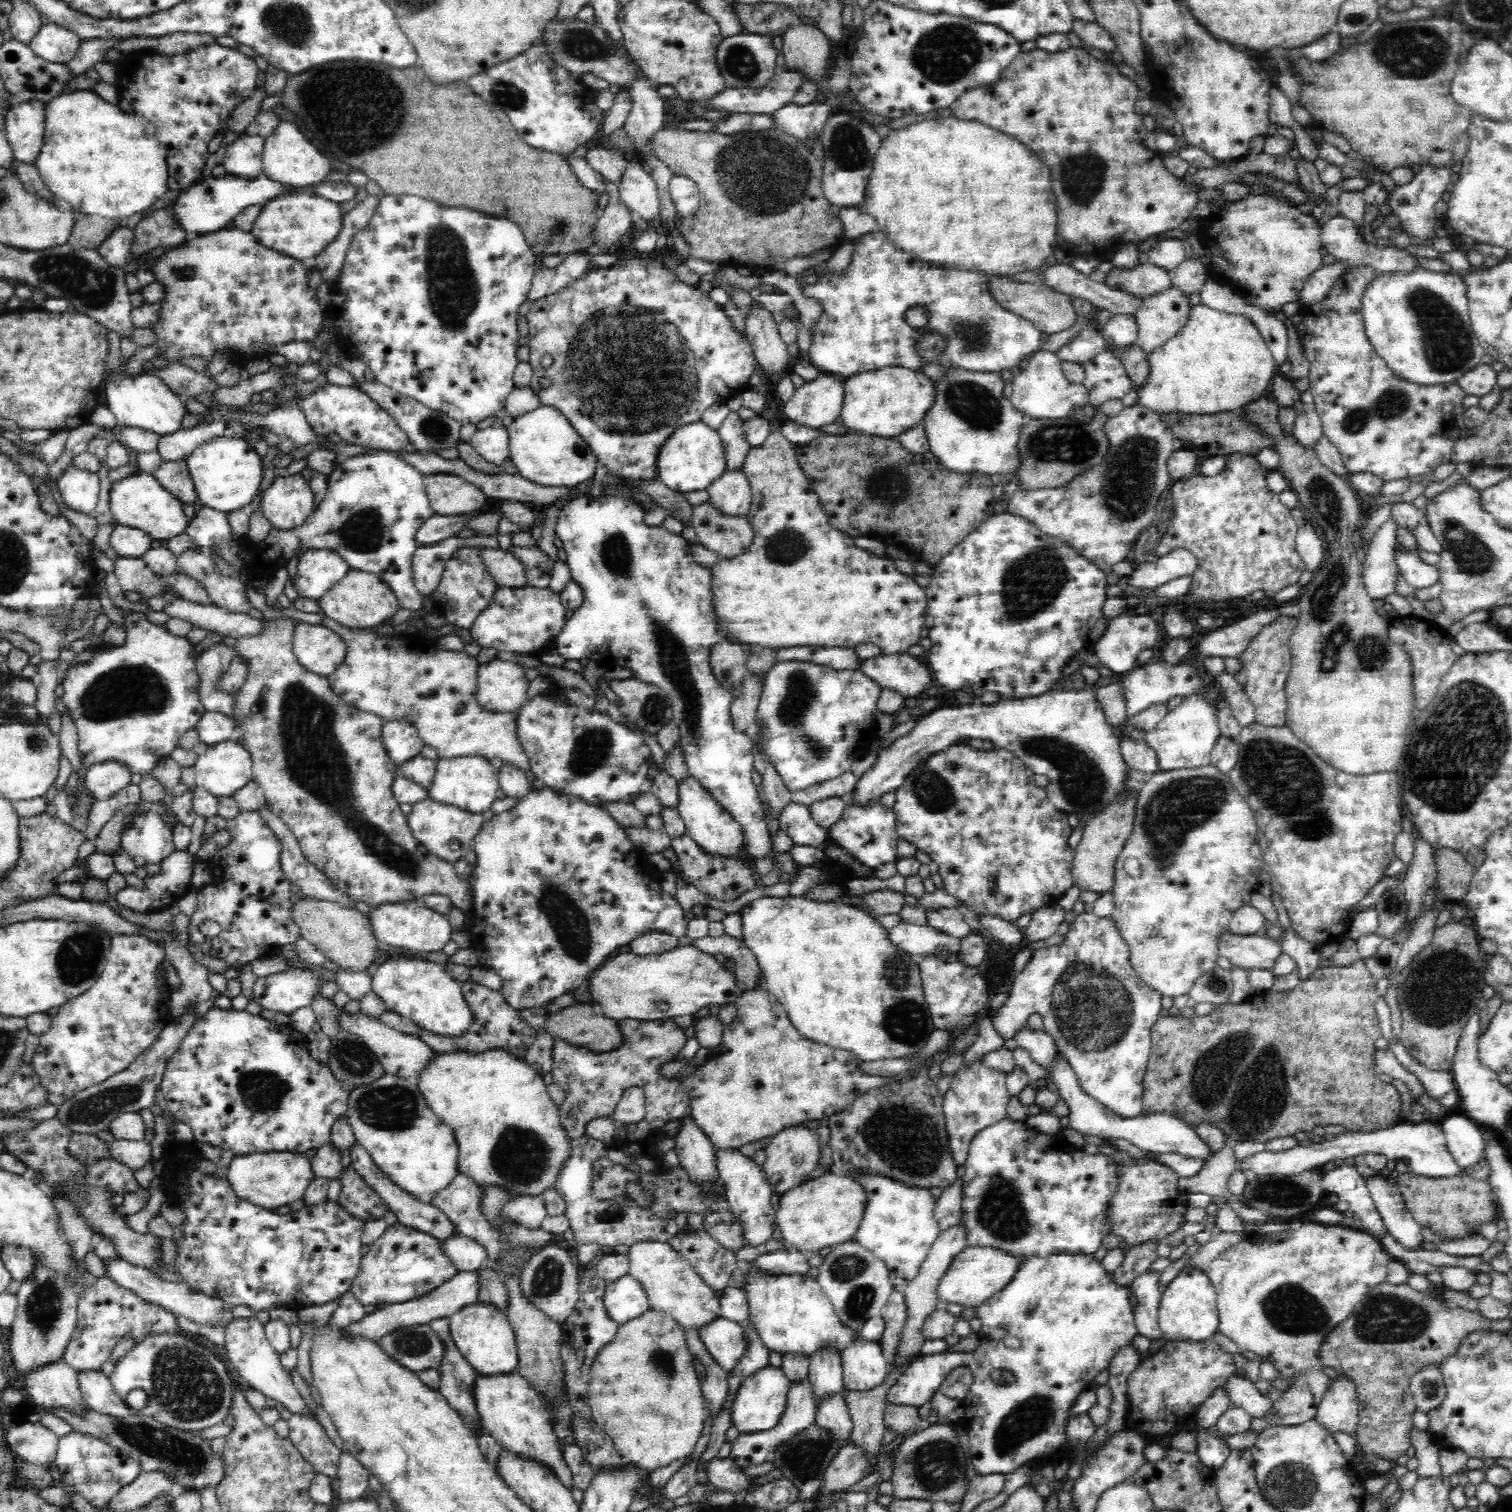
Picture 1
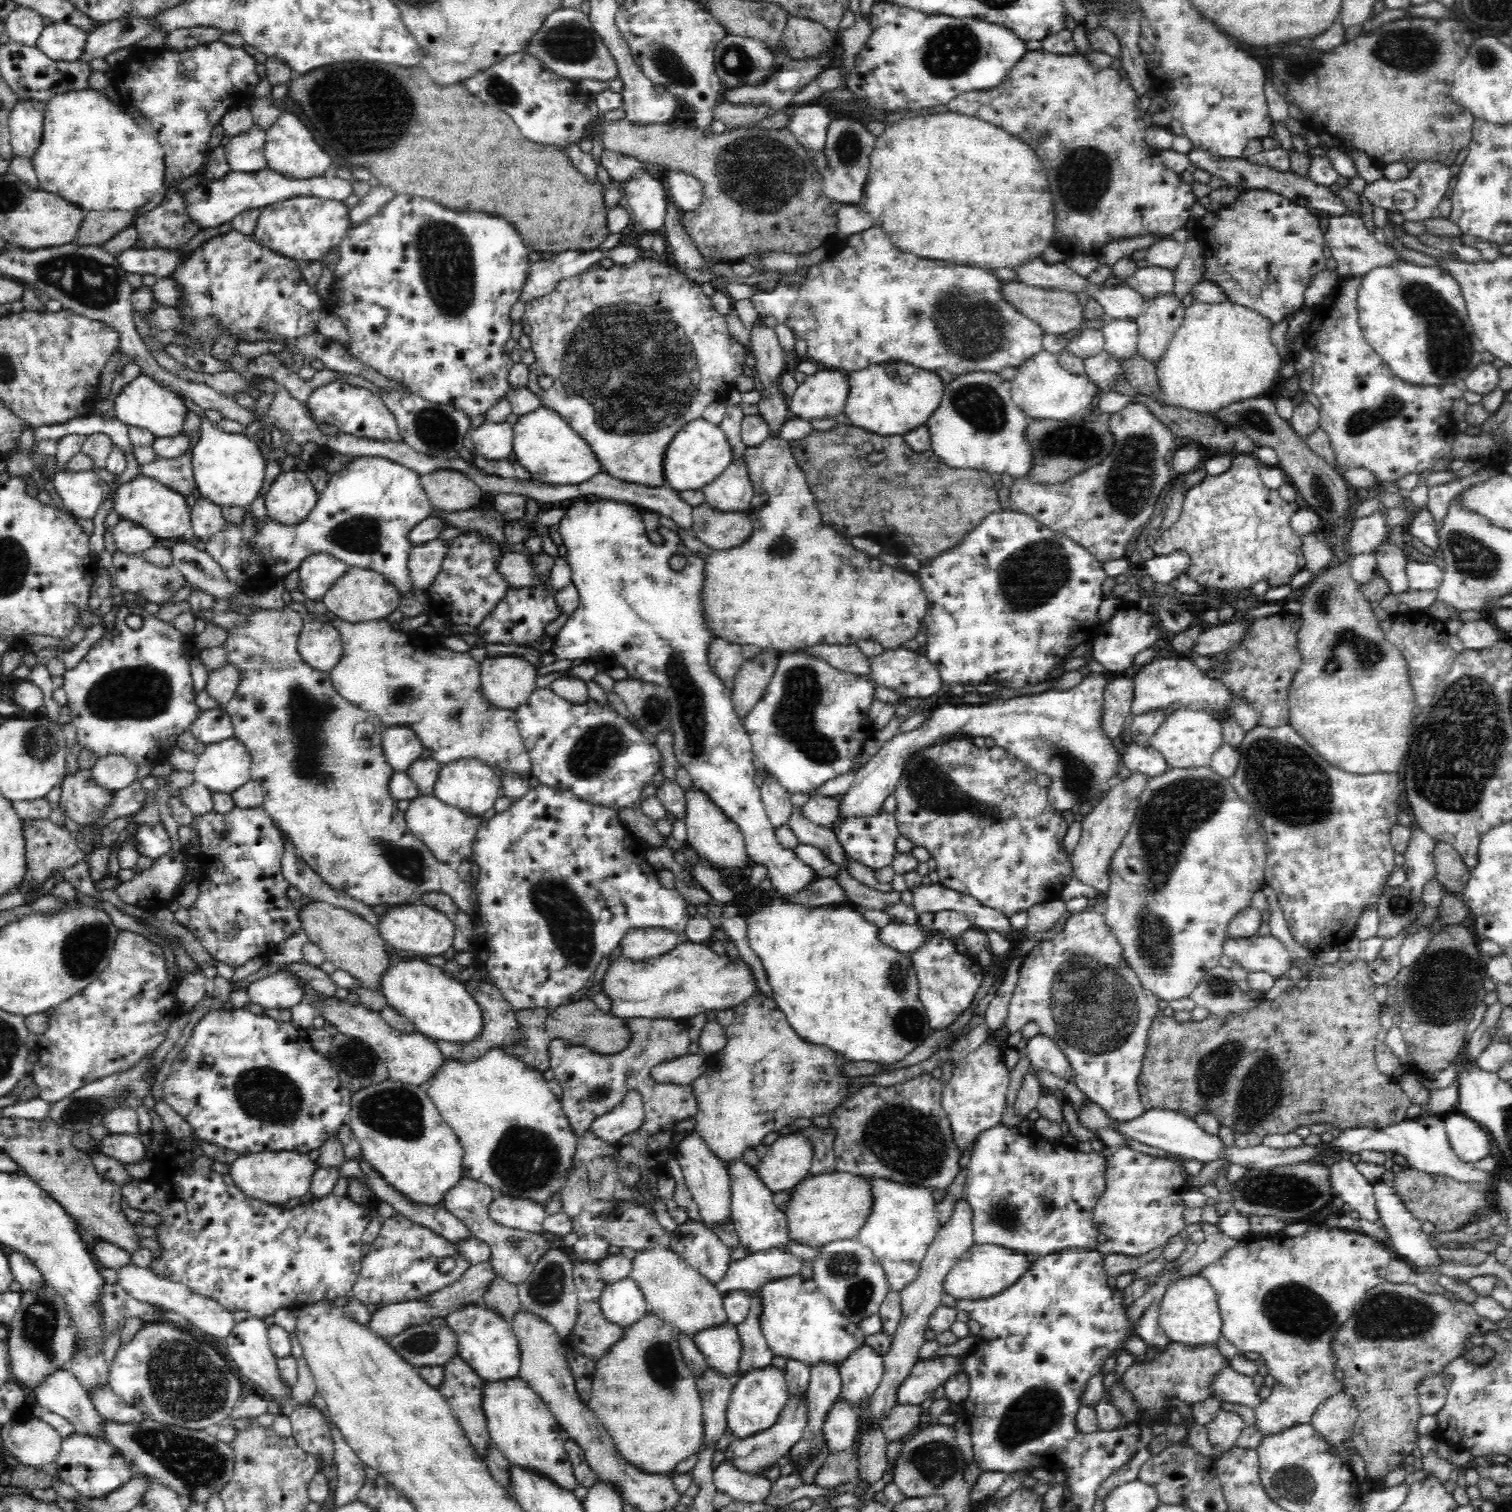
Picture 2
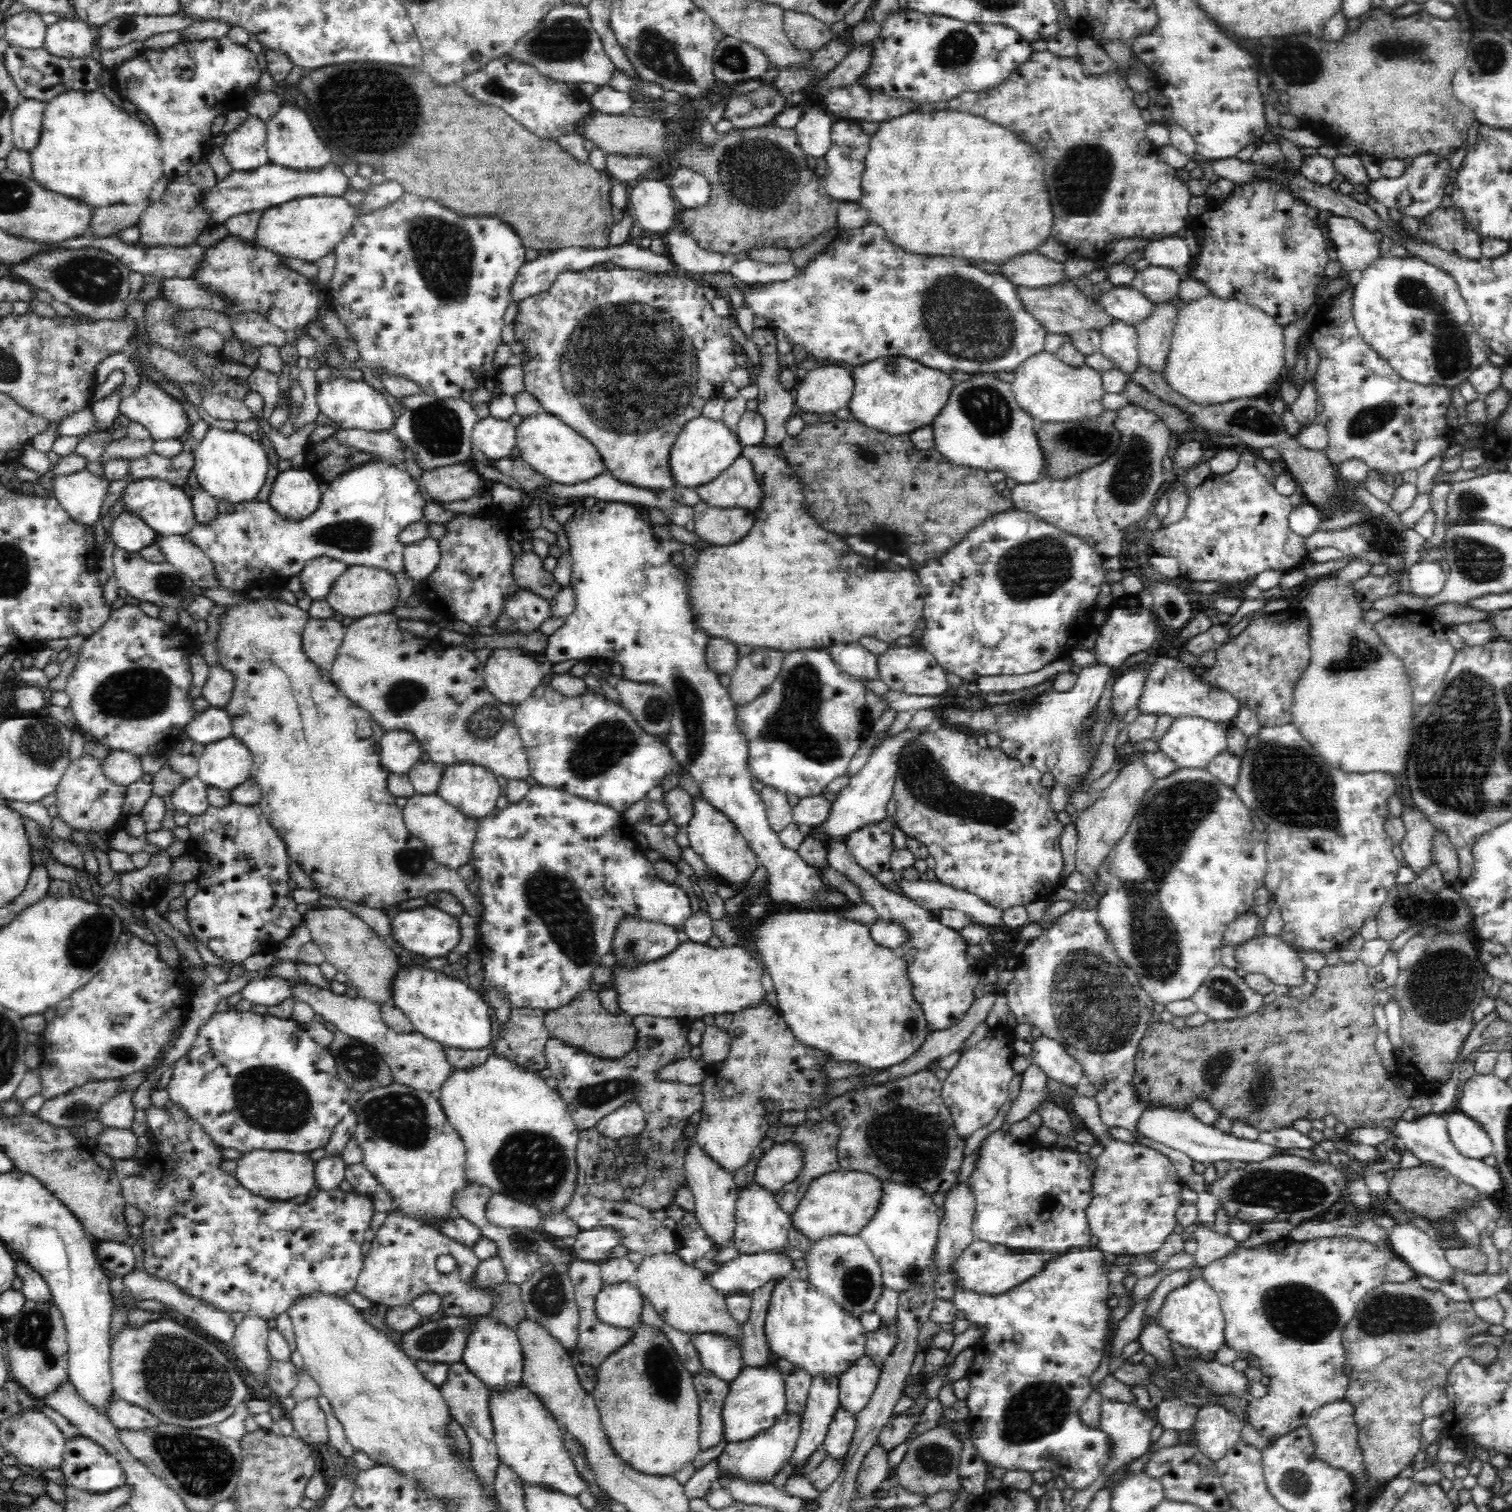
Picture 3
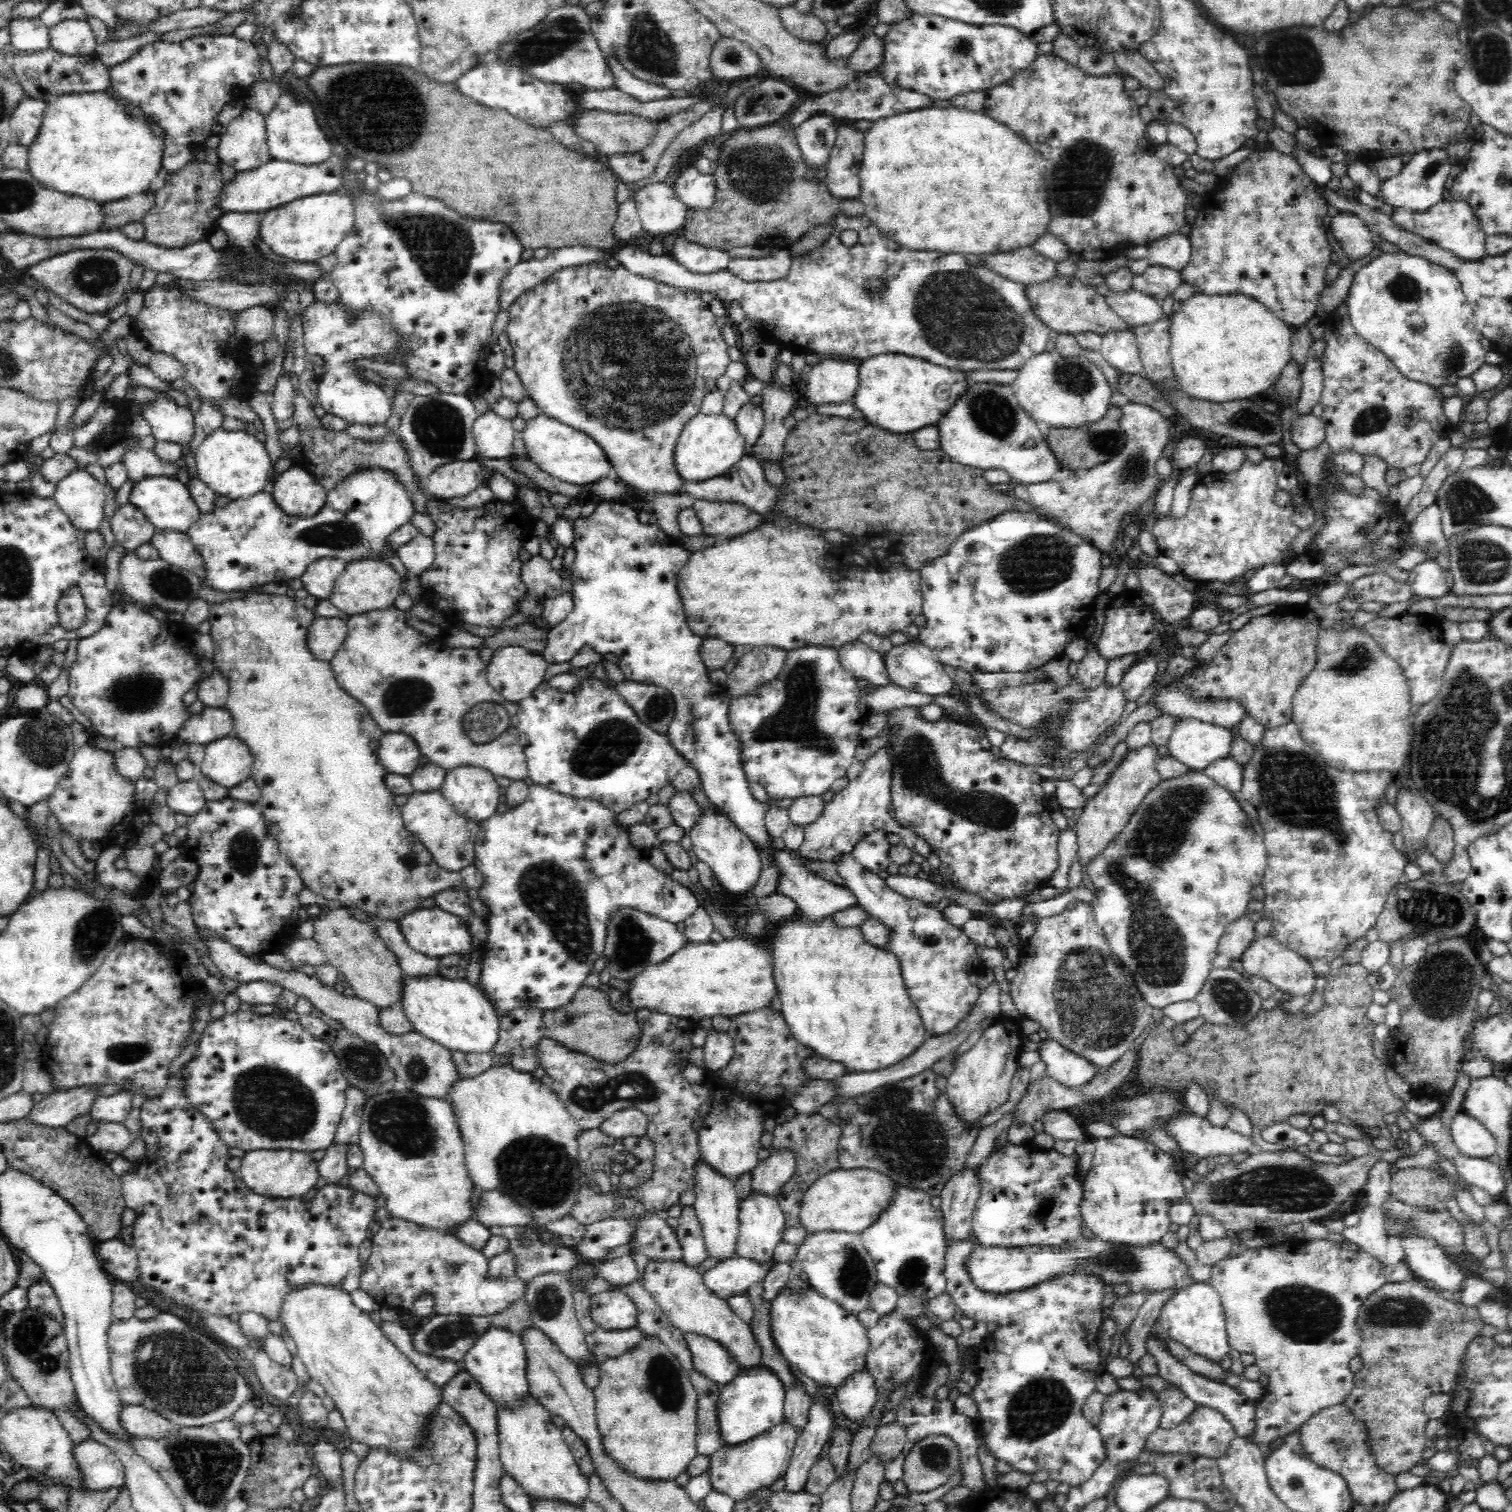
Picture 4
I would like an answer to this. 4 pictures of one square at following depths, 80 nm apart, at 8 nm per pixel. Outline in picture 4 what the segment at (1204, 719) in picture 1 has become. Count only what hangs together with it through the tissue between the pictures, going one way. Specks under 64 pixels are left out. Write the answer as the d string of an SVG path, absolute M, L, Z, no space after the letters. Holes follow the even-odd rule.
M1179 718L1169 740L1168 756L1182 762L1189 770L1205 771L1217 759L1231 752L1233 731L1194 718Z

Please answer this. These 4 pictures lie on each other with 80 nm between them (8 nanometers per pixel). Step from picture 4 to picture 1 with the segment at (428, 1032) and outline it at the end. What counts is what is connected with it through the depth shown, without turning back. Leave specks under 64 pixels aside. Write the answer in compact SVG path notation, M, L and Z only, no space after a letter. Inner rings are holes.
M394 955L376 967L376 972L371 975L371 990L382 1000L388 1011L394 1011L400 1016L409 1018L413 1023L424 1031L433 1035L458 1037L468 1031L472 1026L472 1011L464 1000L460 983L454 980L444 966L422 959L418 956Z

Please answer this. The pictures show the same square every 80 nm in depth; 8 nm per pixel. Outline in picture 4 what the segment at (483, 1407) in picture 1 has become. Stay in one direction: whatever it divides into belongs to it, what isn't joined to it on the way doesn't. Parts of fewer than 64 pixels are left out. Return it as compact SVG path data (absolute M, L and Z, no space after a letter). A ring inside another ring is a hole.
M530 1393L520 1406L497 1407L496 1426L503 1469L513 1476L531 1500L544 1497L580 1506L589 1491L589 1478L580 1472L571 1449L563 1439L563 1432L552 1423L552 1414Z

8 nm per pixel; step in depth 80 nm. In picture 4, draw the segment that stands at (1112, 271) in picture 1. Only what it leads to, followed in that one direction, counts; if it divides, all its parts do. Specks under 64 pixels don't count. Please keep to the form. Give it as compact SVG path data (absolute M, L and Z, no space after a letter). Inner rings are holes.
M1150 264L1146 272L1134 276L1132 289L1168 305L1181 283L1180 271Z

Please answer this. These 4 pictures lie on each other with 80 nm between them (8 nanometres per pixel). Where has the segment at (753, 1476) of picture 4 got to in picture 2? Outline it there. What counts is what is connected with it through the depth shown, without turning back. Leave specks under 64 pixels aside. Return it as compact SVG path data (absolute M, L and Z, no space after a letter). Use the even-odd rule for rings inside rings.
M794 1394L788 1397L784 1410L780 1413L776 1424L772 1428L748 1436L744 1439L735 1439L727 1446L724 1459L732 1463L740 1472L760 1475L770 1466L780 1465L788 1454L788 1450L802 1438L808 1426L808 1405L805 1402L805 1394Z

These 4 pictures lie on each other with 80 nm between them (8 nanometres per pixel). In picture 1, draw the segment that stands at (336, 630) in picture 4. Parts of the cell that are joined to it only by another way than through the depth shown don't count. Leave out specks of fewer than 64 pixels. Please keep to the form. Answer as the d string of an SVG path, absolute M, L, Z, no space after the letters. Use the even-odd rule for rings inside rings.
M296 622L291 645L292 652L295 653L296 660L300 665L323 677L329 677L344 662L347 651L347 646L341 636L332 631L327 622L320 625Z

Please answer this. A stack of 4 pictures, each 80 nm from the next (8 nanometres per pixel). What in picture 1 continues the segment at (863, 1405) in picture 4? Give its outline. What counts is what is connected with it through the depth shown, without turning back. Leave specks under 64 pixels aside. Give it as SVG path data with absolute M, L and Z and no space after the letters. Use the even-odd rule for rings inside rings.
M861 1335L841 1351L843 1367L843 1388L848 1391L870 1391L882 1384L891 1372L891 1367L884 1358L880 1344L877 1341L866 1340Z

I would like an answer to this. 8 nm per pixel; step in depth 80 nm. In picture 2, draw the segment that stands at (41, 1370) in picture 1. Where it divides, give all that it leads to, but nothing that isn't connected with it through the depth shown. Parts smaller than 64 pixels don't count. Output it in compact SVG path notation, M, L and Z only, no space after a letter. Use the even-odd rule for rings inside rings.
M66 1362L62 1369L49 1375L40 1385L36 1385L34 1396L38 1406L42 1410L48 1409L54 1412L54 1414L63 1416L74 1425L75 1432L100 1438L100 1434L102 1434L100 1428L104 1426L102 1417L94 1409L94 1405L92 1405L92 1401L88 1397L87 1390L74 1377L74 1371L72 1371L72 1364L70 1362Z

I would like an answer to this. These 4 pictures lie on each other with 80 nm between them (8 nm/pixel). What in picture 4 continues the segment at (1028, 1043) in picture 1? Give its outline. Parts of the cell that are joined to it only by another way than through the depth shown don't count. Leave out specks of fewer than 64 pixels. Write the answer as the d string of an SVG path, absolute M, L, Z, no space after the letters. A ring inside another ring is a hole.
M1040 1040L1036 1051L1044 1062L1046 1075L1068 1088L1078 1088L1096 1074L1092 1063L1064 1048L1057 1040Z

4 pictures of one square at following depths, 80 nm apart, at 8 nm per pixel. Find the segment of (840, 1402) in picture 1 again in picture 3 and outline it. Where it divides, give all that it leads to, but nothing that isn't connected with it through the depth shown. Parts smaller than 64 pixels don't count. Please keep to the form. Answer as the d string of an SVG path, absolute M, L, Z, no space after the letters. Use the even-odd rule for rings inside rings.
M839 1405L832 1416L832 1422L828 1424L821 1448L834 1458L843 1458L850 1448L856 1423L856 1415Z

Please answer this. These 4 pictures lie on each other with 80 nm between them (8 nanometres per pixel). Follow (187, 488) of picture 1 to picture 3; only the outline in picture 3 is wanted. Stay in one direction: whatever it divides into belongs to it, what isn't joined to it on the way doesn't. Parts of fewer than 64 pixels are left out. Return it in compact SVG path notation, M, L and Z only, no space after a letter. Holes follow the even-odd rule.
M198 420L190 430L190 436L183 444L183 451L174 458L166 458L156 453L148 458L133 459L130 462L130 480L142 480L144 478L158 481L169 481L172 485L183 488L188 484L188 477L193 470L194 451L208 430L208 424Z

